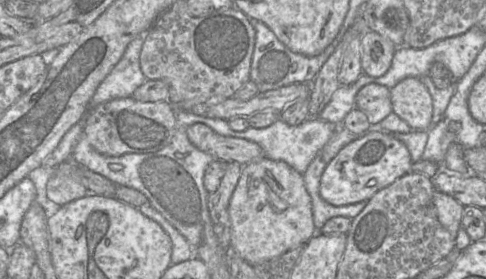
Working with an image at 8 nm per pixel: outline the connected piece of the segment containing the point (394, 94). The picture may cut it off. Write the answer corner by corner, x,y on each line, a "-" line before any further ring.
408,77
390,89
393,112
413,131
428,131
432,121
432,98
420,78

